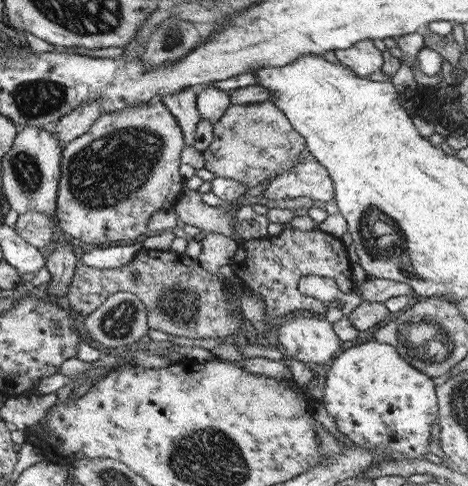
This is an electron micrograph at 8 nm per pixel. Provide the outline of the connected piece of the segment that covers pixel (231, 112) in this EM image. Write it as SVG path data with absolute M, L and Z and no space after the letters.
M266 100L260 103L230 105L213 127L212 144L202 154L205 161L204 168L212 171L217 177L239 180L248 188L252 188L268 178L274 180L276 176L287 172L292 166L305 161L298 159L300 152L306 149L304 138L295 131L287 116L274 102Z

